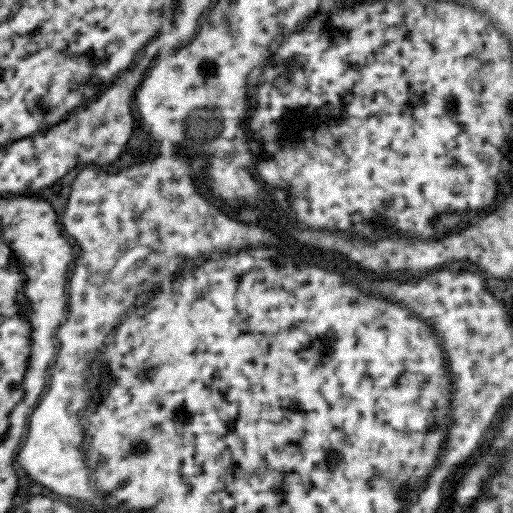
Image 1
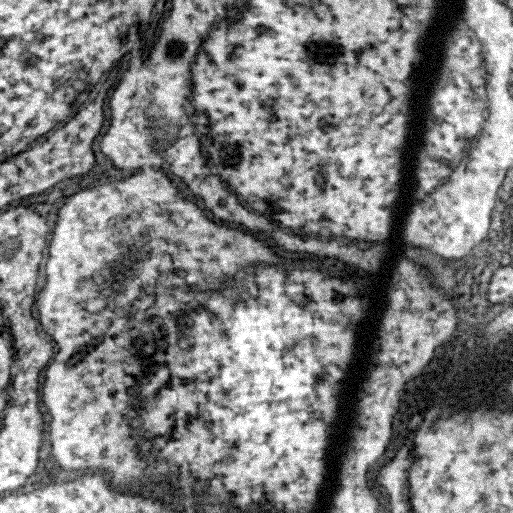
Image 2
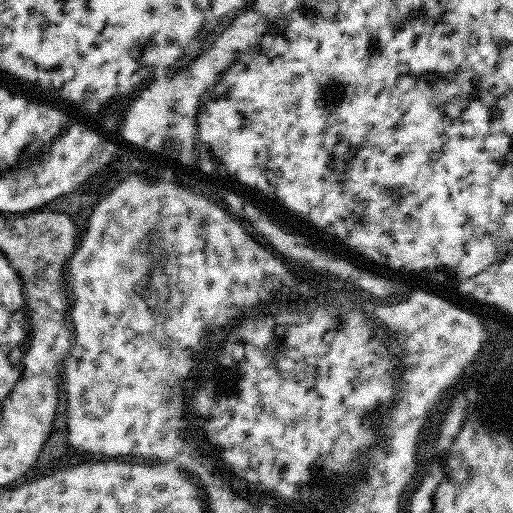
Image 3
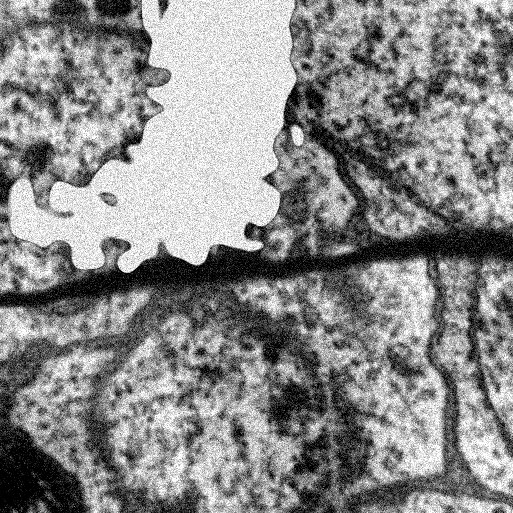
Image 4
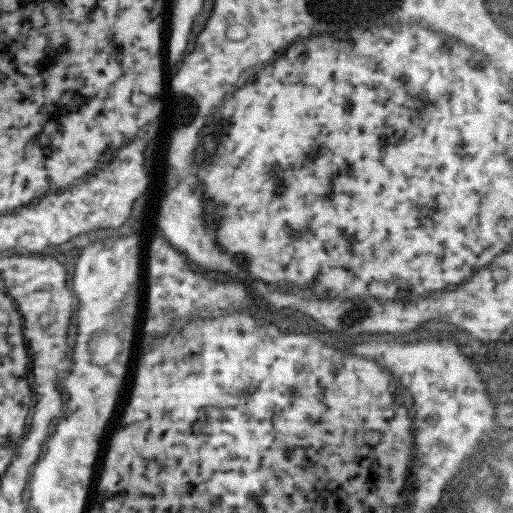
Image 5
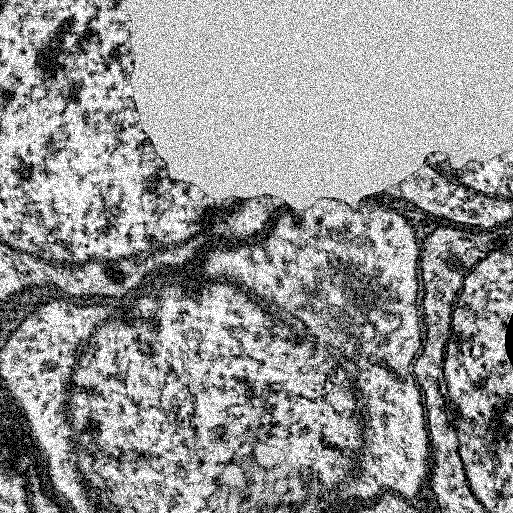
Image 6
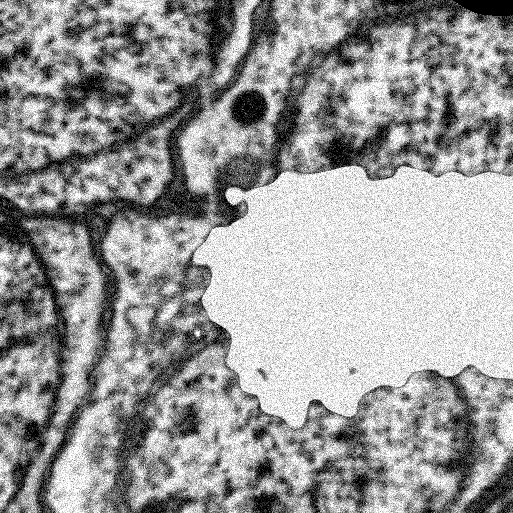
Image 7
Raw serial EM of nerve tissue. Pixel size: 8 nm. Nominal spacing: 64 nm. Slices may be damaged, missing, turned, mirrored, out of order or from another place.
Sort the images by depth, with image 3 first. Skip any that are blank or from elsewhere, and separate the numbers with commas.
3, 4, 2, 6, 5, 7, 1

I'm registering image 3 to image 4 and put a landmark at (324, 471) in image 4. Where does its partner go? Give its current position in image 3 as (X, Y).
(184, 438)

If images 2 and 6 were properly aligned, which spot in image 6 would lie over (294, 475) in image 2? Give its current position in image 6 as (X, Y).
(209, 505)

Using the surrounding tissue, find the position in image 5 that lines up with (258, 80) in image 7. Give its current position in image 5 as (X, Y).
(192, 87)

